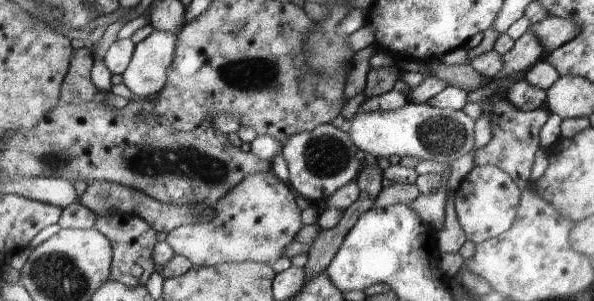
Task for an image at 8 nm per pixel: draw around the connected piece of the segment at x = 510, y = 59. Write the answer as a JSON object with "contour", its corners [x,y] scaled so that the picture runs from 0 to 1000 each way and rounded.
{"contour":[[[887,96],[864,153],[848,183],[843,183],[848,216],[828,252],[827,266],[854,259],[869,239],[886,236],[901,203],[912,193],[912,156],[906,143],[906,126]]]}

